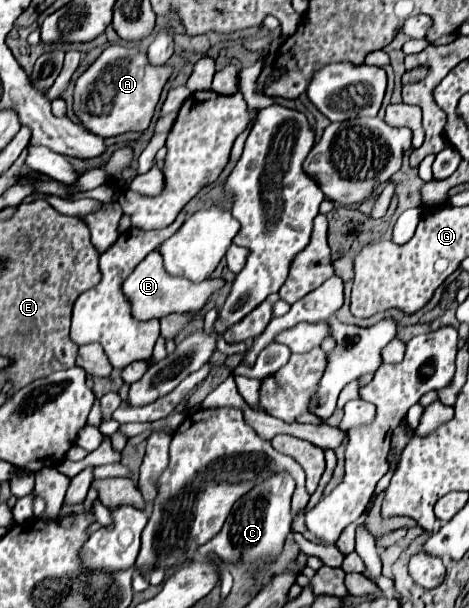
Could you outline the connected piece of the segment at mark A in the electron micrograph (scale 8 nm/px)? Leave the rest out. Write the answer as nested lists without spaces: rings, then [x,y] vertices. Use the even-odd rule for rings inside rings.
[[[119,44],[107,46],[101,56],[75,80],[73,110],[81,126],[101,138],[119,136],[125,132],[145,132],[151,124],[161,92],[171,72],[173,66],[169,64],[149,64],[145,50]]]

